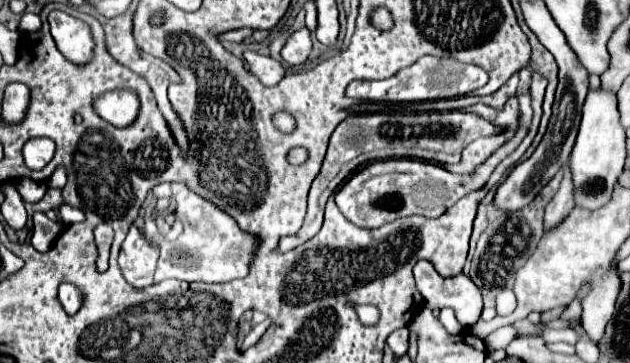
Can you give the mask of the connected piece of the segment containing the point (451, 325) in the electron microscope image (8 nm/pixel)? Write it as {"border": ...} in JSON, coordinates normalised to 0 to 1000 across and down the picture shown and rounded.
{"border":[[[702,851],[695,873],[698,873],[698,884],[702,884],[702,895],[705,895],[705,906],[708,906],[711,917],[730,917],[730,912],[737,906],[737,901],[724,884],[717,851]]]}

